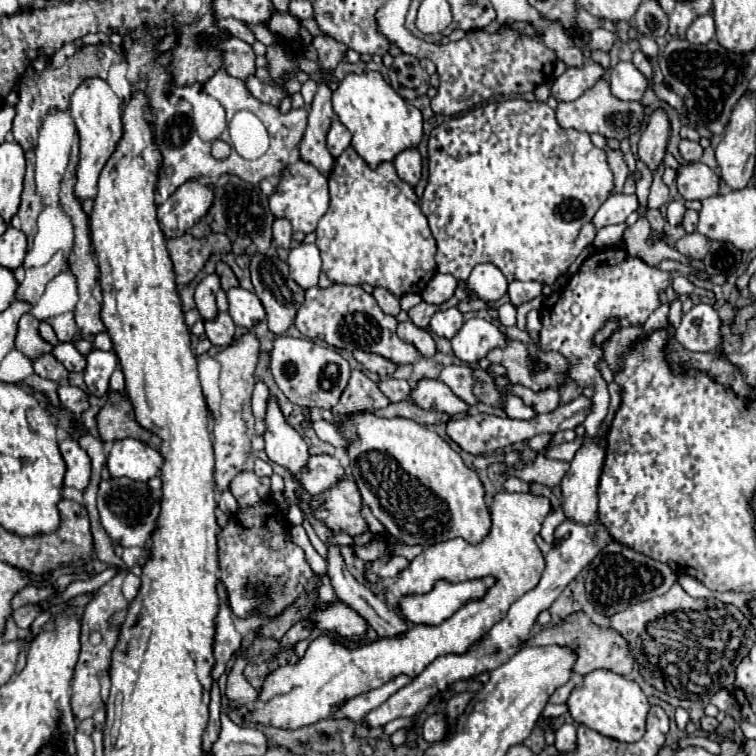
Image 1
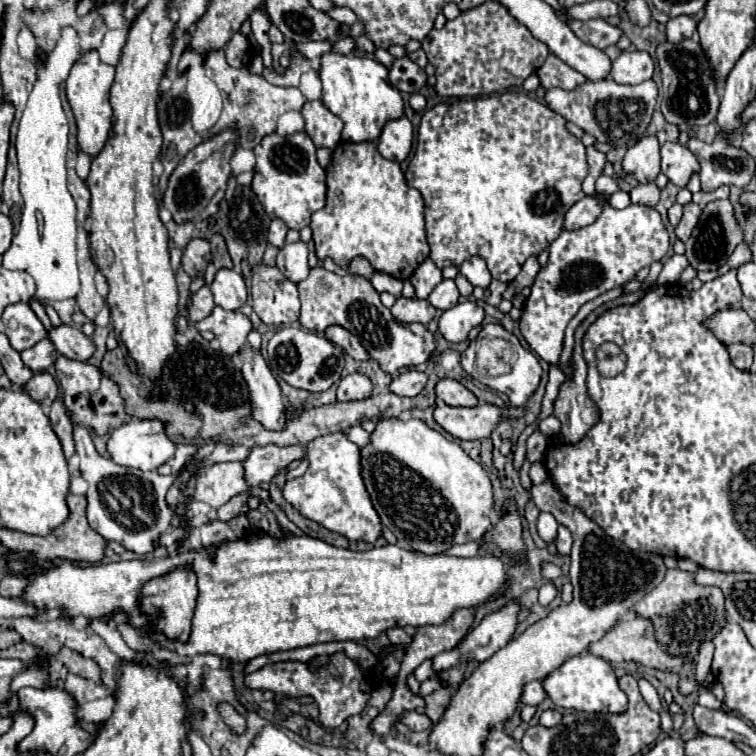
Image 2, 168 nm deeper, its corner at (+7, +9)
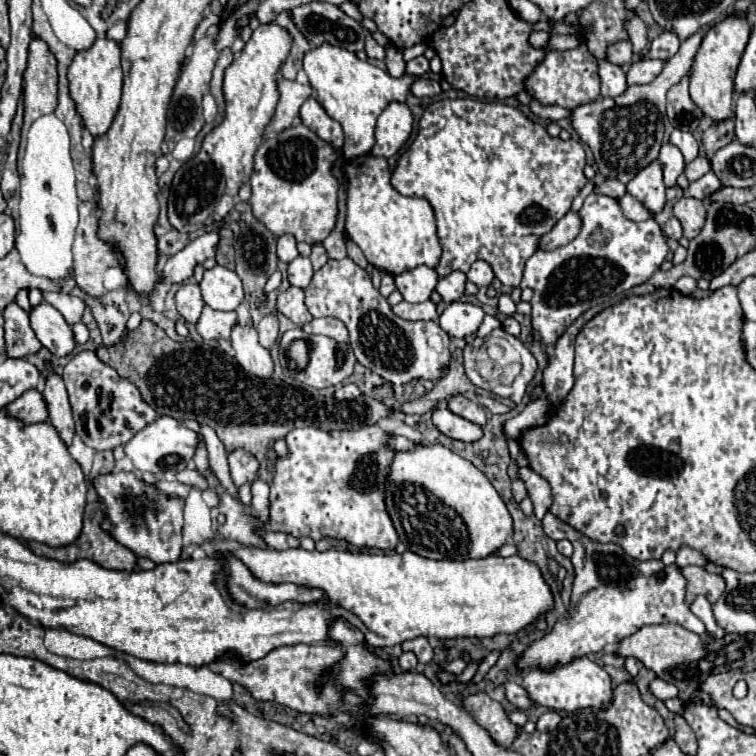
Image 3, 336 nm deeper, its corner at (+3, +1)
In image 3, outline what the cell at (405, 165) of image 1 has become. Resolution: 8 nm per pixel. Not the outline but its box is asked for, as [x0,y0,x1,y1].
[372,101,412,157]

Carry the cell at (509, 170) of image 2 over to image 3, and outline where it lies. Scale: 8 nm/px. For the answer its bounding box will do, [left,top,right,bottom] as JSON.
[392,97,588,287]

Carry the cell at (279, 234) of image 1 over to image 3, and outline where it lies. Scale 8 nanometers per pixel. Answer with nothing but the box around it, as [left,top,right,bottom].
[278,235,298,263]

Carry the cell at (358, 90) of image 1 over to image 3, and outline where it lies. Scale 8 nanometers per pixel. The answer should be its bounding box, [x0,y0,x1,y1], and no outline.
[304,43,420,159]

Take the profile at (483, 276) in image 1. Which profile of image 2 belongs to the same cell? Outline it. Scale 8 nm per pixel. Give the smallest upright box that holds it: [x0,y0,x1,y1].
[460,257,492,289]

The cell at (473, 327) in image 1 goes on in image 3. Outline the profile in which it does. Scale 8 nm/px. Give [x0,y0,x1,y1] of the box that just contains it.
[438,301,484,337]

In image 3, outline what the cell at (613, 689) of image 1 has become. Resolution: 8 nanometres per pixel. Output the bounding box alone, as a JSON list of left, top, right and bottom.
[520,657,612,711]

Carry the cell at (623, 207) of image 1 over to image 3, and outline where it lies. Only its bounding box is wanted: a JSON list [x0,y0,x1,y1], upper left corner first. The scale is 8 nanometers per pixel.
[538,213,580,251]

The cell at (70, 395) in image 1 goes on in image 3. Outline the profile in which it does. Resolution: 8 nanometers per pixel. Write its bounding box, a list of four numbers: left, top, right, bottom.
[4,389,48,423]

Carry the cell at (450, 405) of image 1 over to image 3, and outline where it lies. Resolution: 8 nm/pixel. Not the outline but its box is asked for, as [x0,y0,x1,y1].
[448,395,486,427]

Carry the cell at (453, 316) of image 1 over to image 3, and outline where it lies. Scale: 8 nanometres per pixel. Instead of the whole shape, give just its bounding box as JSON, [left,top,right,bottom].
[436,271,466,303]

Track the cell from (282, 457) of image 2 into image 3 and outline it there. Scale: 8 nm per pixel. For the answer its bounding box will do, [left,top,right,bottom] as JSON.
[228,451,258,487]

